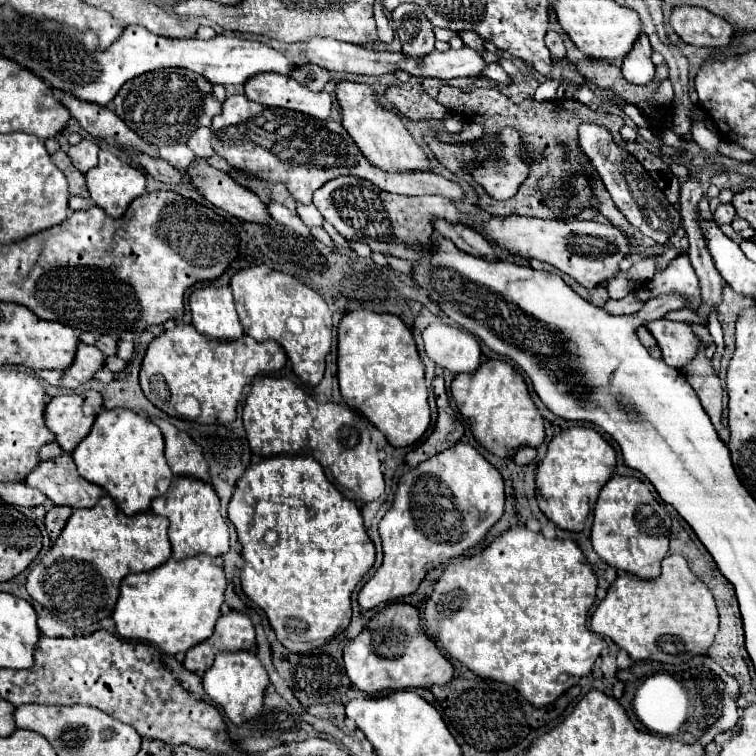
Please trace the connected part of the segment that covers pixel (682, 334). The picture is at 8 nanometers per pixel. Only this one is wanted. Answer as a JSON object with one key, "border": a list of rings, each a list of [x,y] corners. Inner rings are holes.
{"border":[[[657,319],[645,323],[645,327],[659,343],[659,349],[663,351],[663,361],[667,365],[681,369],[681,365],[689,363],[695,357],[697,335],[691,331],[687,323]]]}

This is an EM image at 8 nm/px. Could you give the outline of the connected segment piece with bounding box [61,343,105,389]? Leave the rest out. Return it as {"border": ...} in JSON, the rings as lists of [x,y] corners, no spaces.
{"border":[[[79,343],[75,361],[73,361],[73,365],[65,371],[61,387],[67,387],[67,389],[77,389],[77,387],[81,387],[83,383],[91,381],[91,379],[95,377],[95,373],[97,373],[103,365],[105,365],[105,355],[103,355],[95,345]]]}

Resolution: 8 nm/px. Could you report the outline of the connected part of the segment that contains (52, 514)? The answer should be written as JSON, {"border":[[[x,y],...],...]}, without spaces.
{"border":[[[53,505],[47,515],[45,515],[45,527],[47,527],[47,533],[49,533],[49,539],[55,541],[59,537],[59,533],[63,531],[67,519],[71,517],[71,507],[57,507]]]}

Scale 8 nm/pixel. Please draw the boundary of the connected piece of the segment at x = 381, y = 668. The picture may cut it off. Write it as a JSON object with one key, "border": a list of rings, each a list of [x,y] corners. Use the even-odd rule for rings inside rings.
{"border":[[[391,603],[381,615],[375,615],[367,627],[345,645],[343,661],[351,683],[367,695],[411,687],[429,689],[433,685],[445,685],[453,677],[453,665],[423,633],[417,609],[407,603]]]}

